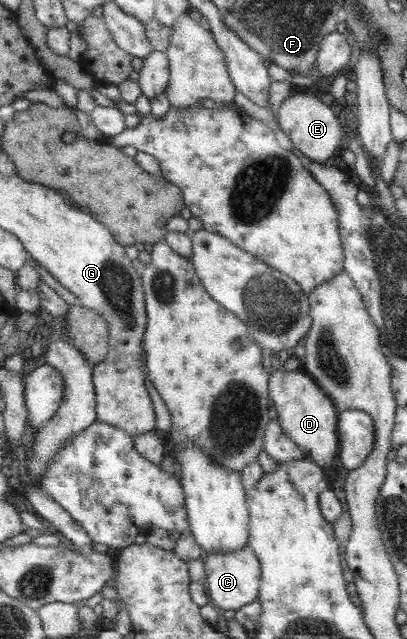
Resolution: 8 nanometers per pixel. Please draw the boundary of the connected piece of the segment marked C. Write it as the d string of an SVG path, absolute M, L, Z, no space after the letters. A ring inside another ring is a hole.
M250 545L235 552L207 553L204 562L207 572L206 593L215 608L237 611L258 600L262 584L262 565Z

